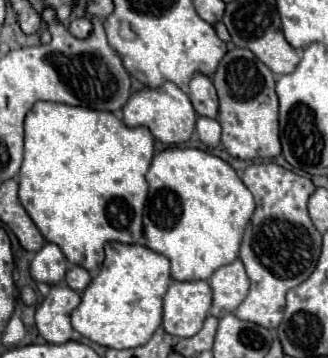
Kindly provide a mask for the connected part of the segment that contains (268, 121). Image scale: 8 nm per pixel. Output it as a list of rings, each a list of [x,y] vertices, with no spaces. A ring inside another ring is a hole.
[[[230,49],[214,75],[214,87],[220,97],[218,123],[222,125],[222,145],[236,159],[276,157],[280,153],[278,137],[278,97],[272,71],[248,49]]]

